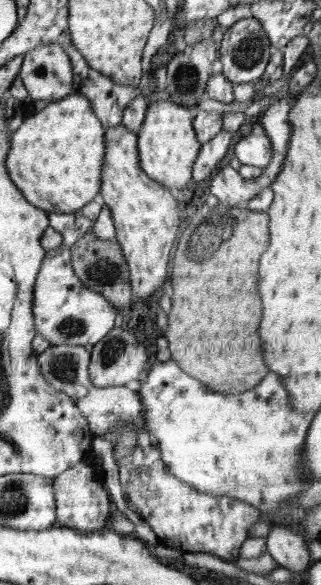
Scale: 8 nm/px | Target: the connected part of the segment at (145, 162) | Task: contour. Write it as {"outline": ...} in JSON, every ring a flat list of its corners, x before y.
{"outline":[[170,99,155,100,145,112,145,119,138,133,138,160,142,171,152,181,179,191,192,187,192,171,199,155,201,144,196,139,192,121,192,111,180,107]]}

